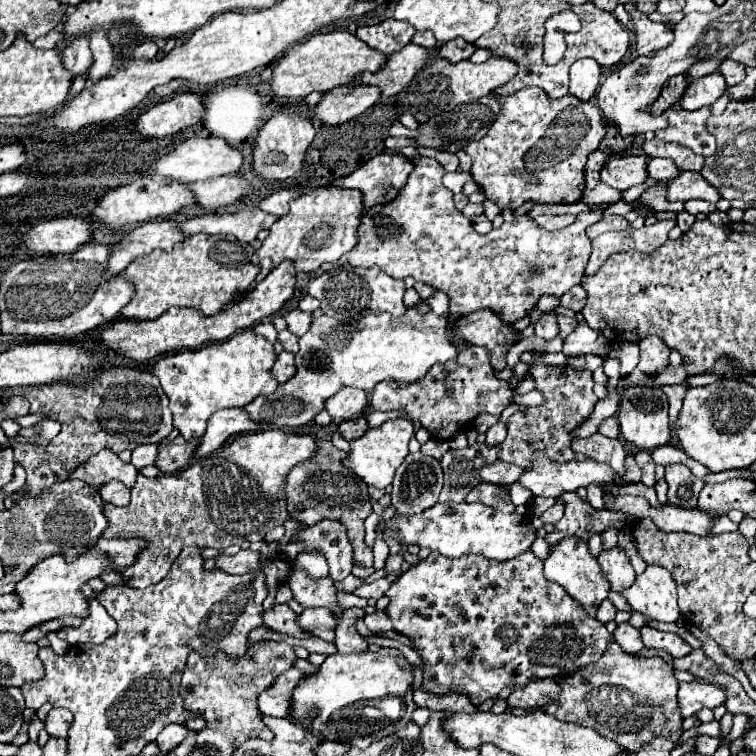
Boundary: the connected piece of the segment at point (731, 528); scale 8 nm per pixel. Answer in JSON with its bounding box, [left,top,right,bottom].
[711,516,738,534]

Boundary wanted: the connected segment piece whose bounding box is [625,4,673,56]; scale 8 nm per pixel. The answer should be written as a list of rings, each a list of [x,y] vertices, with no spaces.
[[[625,6],[633,18],[635,32],[637,32],[637,52],[643,56],[651,56],[657,50],[665,48],[673,40],[673,30],[667,24],[657,24],[647,18],[647,14],[639,12],[635,6]]]

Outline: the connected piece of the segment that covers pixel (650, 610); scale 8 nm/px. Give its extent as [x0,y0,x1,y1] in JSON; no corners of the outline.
[623,566,681,622]

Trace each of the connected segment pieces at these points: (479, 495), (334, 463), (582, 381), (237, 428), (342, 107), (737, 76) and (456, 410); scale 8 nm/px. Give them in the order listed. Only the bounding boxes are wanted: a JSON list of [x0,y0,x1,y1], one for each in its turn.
[[465,482,515,514],[287,440,373,566],[499,364,597,468],[193,410,265,460],[309,86,379,126],[717,58,745,86],[371,346,511,440]]

